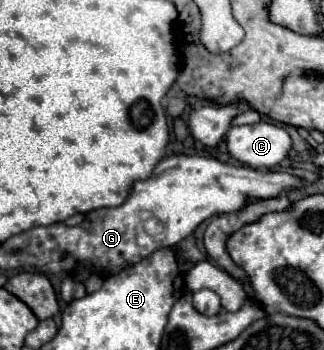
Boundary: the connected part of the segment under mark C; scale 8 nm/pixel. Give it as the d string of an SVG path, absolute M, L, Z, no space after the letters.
M260 121L256 125L238 125L228 131L226 137L230 155L250 167L274 169L292 149L286 129Z

